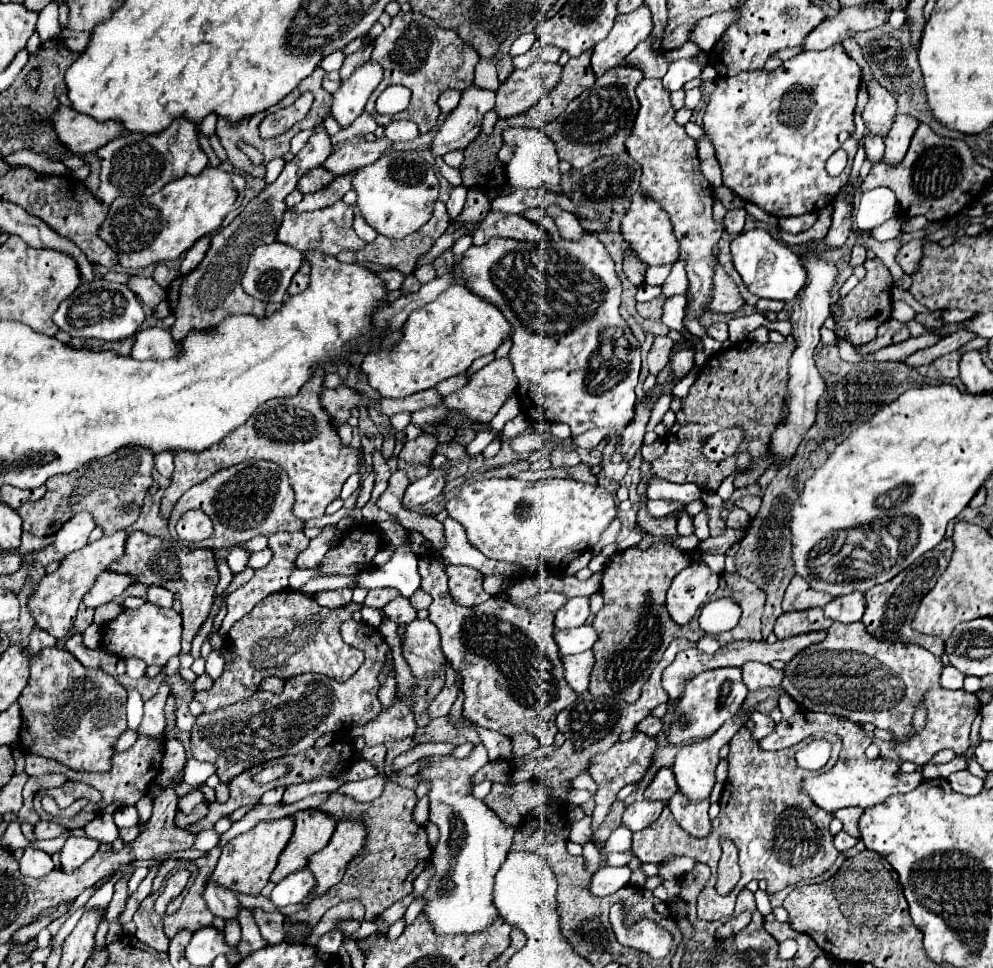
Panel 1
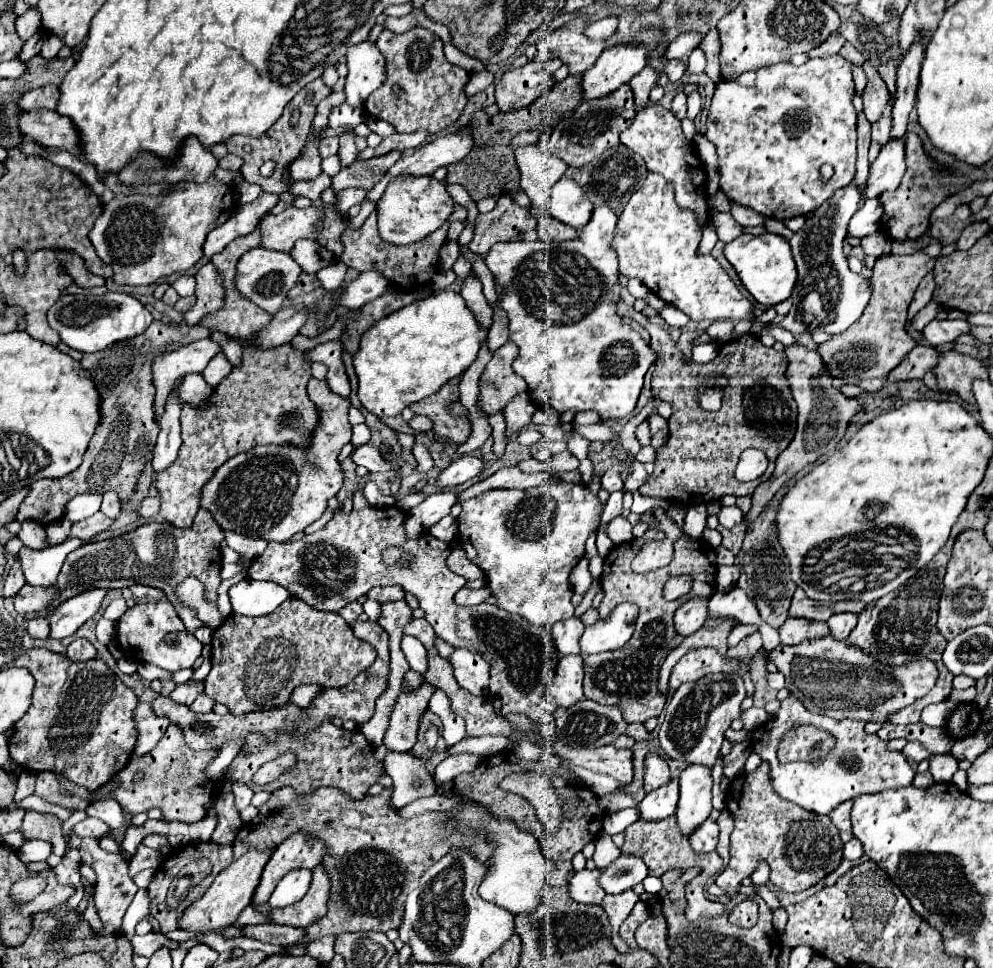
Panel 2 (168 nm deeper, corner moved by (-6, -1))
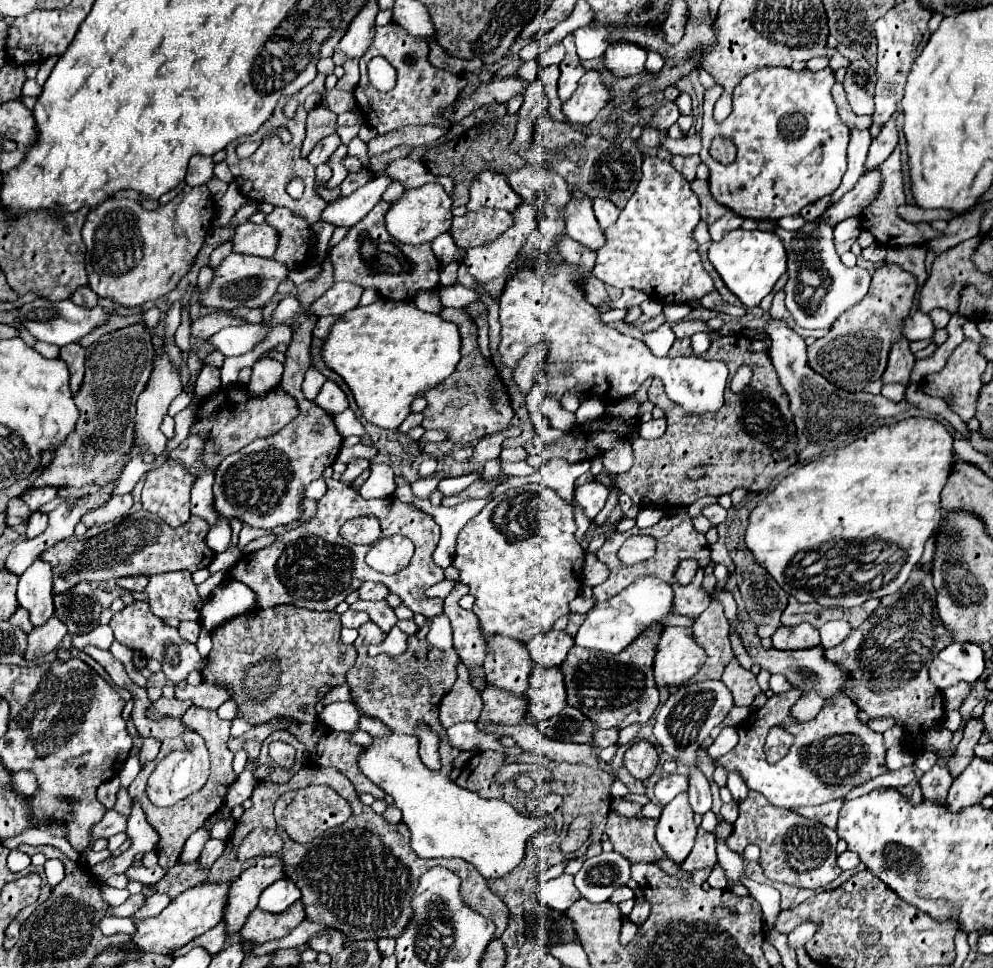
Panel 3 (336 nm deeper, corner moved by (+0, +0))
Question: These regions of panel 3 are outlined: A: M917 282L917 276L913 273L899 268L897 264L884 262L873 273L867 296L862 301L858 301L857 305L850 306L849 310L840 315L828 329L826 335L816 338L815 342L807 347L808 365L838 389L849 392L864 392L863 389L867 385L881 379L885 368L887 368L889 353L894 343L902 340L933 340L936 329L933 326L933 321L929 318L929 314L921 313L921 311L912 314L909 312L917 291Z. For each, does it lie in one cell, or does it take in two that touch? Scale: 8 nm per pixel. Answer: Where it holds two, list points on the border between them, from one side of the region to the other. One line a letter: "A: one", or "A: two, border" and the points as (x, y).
A: two, border (909, 313), (900, 323), (903, 336), (906, 339)

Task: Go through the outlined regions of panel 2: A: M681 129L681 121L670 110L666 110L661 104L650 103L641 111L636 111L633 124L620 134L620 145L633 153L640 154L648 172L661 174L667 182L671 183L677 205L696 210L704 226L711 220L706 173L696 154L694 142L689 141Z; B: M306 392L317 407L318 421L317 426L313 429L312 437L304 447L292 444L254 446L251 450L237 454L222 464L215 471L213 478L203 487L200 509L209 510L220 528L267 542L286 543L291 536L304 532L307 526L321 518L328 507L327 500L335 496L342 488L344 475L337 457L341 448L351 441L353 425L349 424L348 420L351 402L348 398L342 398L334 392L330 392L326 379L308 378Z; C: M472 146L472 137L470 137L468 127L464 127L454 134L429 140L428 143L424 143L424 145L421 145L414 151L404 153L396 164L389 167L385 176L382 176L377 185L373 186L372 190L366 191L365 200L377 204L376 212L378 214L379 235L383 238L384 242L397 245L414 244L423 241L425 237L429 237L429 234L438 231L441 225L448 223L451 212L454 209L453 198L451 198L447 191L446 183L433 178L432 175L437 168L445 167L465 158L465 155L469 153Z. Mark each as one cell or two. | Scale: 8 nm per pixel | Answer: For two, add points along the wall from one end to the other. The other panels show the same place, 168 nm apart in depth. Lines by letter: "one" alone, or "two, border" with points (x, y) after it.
A: one
B: one
C: two, border (431, 176), (402, 174), (396, 177), (384, 189), (377, 204)

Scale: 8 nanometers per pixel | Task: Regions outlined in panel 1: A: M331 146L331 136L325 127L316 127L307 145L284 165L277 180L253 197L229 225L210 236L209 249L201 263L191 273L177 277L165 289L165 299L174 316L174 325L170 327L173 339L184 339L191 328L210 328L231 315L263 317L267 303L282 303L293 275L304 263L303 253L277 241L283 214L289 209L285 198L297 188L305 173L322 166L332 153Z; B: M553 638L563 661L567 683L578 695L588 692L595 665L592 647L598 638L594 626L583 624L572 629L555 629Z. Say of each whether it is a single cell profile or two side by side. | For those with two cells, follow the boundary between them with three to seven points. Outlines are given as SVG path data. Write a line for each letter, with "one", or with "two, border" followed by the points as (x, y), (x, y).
A: two, border (276, 240), (260, 244), (249, 255), (240, 278), (242, 288), (265, 304)
B: two, border (591, 649), (587, 648), (581, 652), (561, 656)

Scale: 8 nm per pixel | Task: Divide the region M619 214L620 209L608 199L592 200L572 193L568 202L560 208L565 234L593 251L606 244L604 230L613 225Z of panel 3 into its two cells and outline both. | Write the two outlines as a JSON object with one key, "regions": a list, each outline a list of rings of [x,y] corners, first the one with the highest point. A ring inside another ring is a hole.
{"regions":[[[[570,194],[568,202],[560,208],[564,231],[572,240],[588,249],[598,251],[606,244],[604,230],[600,229],[592,207],[592,199]]],[[[598,198],[592,200],[592,207],[595,218],[602,230],[606,230],[607,227],[613,225],[620,214],[620,209],[617,209],[614,203],[611,203],[608,199]]]]}

